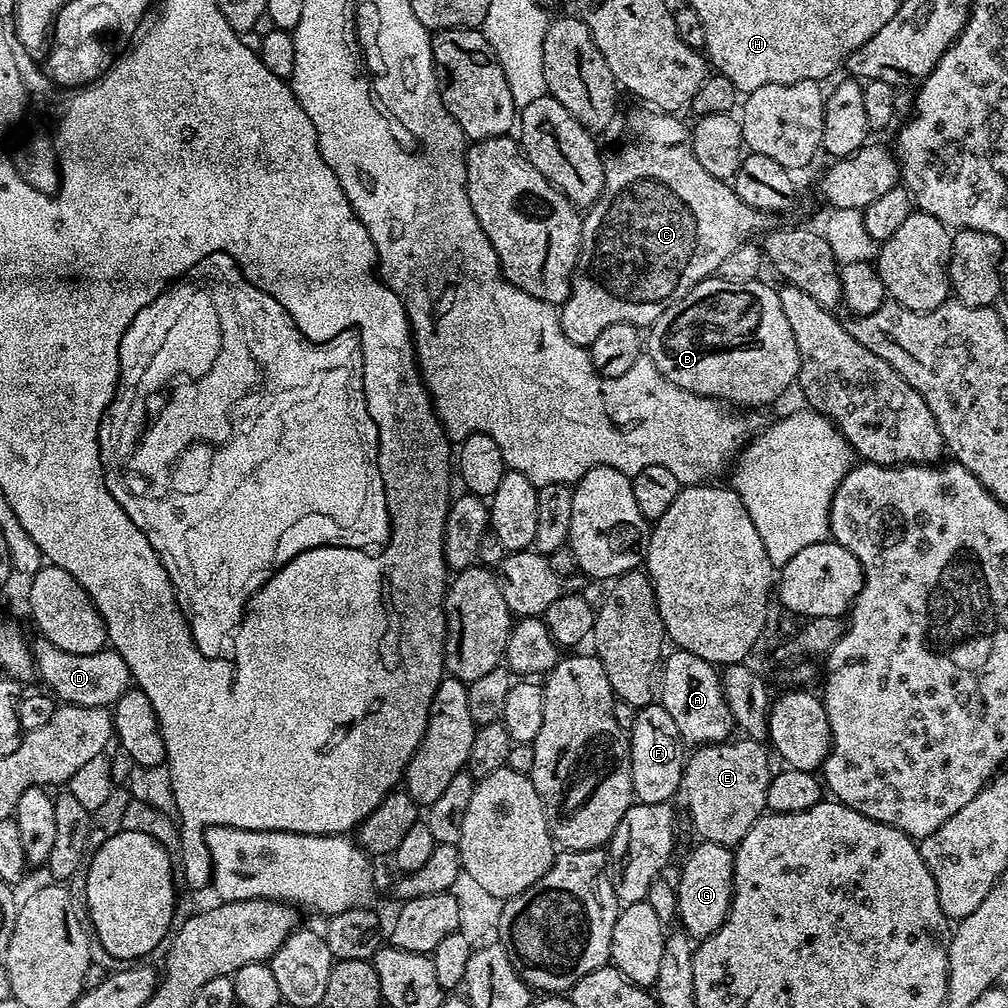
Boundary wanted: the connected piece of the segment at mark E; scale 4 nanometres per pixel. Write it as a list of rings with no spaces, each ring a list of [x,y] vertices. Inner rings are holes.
[[[729,738],[720,744],[702,744],[695,749],[696,752],[684,761],[684,782],[682,785],[682,797],[688,803],[688,816],[696,827],[701,841],[709,840],[715,844],[721,844],[727,848],[735,849],[736,845],[750,834],[750,826],[758,822],[765,815],[768,803],[766,802],[766,790],[770,786],[774,775],[774,768],[768,765],[770,752],[763,743],[749,738]]]

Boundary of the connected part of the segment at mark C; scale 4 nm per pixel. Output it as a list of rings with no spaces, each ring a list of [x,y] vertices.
[[[648,106],[636,107],[640,108],[628,116],[628,128],[636,144],[624,144],[607,153],[604,189],[583,213],[580,256],[572,272],[572,289],[558,308],[562,330],[575,344],[591,346],[594,338],[598,338],[606,326],[614,326],[614,322],[652,325],[698,281],[719,273],[722,262],[726,262],[738,246],[749,243],[756,235],[759,237],[773,227],[773,217],[769,213],[742,202],[731,183],[716,180],[702,170],[702,162],[698,162],[692,149],[689,125],[684,125],[679,115]]]

